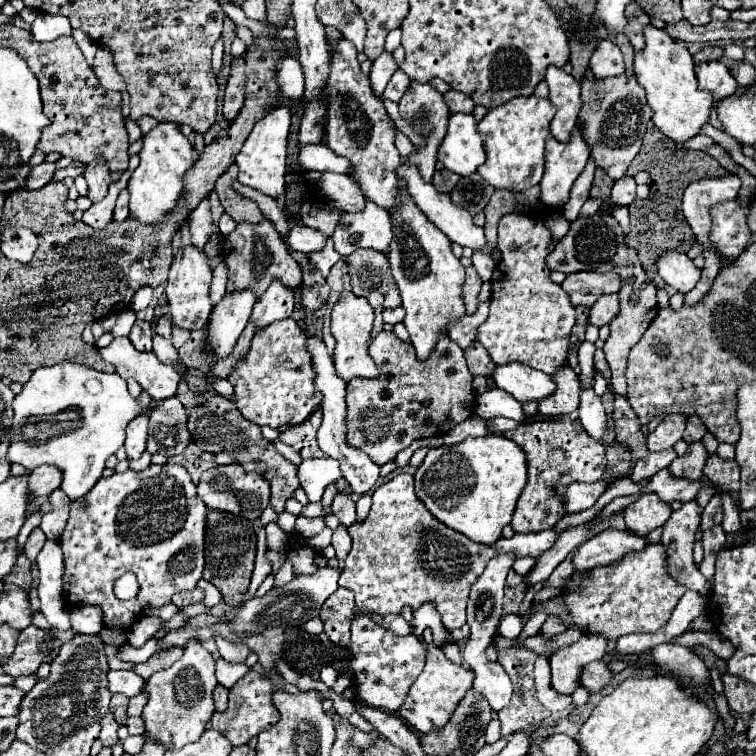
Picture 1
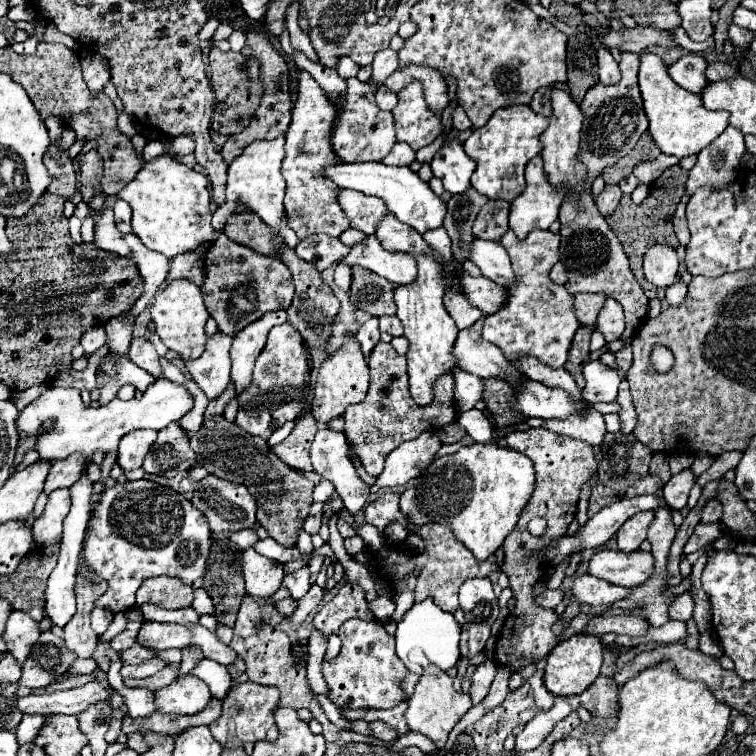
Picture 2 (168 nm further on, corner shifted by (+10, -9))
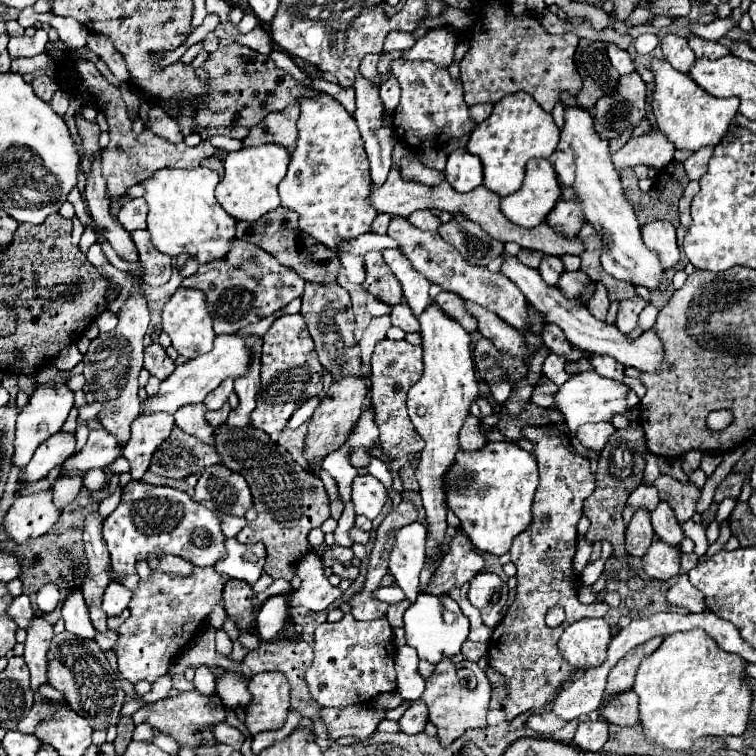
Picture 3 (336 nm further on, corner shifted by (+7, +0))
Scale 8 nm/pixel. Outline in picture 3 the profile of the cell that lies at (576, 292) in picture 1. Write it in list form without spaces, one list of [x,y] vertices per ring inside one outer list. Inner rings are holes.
[[[595,283],[595,291],[591,299],[587,301],[587,309],[595,319],[605,319],[609,309],[609,299],[607,299],[607,289],[603,283]]]

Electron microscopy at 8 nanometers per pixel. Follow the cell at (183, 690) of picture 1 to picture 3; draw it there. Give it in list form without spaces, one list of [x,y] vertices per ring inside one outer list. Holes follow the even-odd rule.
[[[199,667],[195,671],[193,685],[195,685],[195,691],[199,691],[205,697],[215,695],[215,677],[213,677],[213,673],[207,667]]]

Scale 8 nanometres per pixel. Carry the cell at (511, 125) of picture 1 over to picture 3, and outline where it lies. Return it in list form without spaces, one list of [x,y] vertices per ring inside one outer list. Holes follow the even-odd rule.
[[[515,93],[503,97],[493,113],[473,129],[467,143],[467,151],[479,155],[483,163],[483,185],[501,197],[515,193],[525,179],[525,163],[531,157],[549,157],[559,143],[559,127],[551,113],[543,111],[527,93]]]

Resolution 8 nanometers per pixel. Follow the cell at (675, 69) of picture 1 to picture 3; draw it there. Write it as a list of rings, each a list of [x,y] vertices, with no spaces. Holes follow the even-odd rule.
[[[651,59],[653,99],[651,109],[659,131],[675,145],[675,149],[699,151],[705,145],[717,145],[727,133],[739,107],[739,99],[715,99],[707,95],[689,75],[675,71],[665,59]]]

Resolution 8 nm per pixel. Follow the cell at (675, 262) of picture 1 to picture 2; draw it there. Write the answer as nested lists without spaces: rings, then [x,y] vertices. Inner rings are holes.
[[[654,244],[644,254],[644,276],[658,288],[668,288],[678,280],[676,250],[666,244]]]

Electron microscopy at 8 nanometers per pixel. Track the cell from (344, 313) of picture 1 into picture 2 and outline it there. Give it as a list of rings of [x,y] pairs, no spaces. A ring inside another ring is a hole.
[[[346,336],[344,346],[320,366],[314,400],[312,400],[312,416],[316,422],[328,424],[330,420],[342,416],[350,404],[358,404],[360,400],[364,400],[366,392],[368,392],[368,366],[366,366],[364,354],[356,344],[356,338]]]

